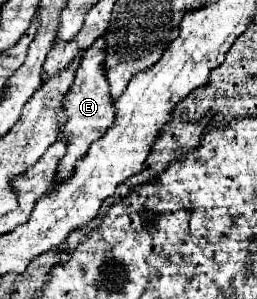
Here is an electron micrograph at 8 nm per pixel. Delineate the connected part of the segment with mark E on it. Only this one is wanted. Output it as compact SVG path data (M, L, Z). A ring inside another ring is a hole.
M97 38L93 42L93 46L89 50L85 50L85 56L77 68L77 74L75 74L75 80L69 88L69 92L65 94L65 102L63 102L63 112L65 112L65 118L67 122L59 126L57 130L57 138L59 140L65 140L67 144L67 152L65 156L61 158L61 162L57 164L57 174L55 174L55 180L53 184L59 184L59 182L65 182L73 176L73 170L75 170L75 162L81 160L89 146L101 138L101 134L113 124L113 102L109 102L109 84L105 82L105 76L101 74L101 66L103 66L103 48L105 48L105 42L101 42L101 38Z

